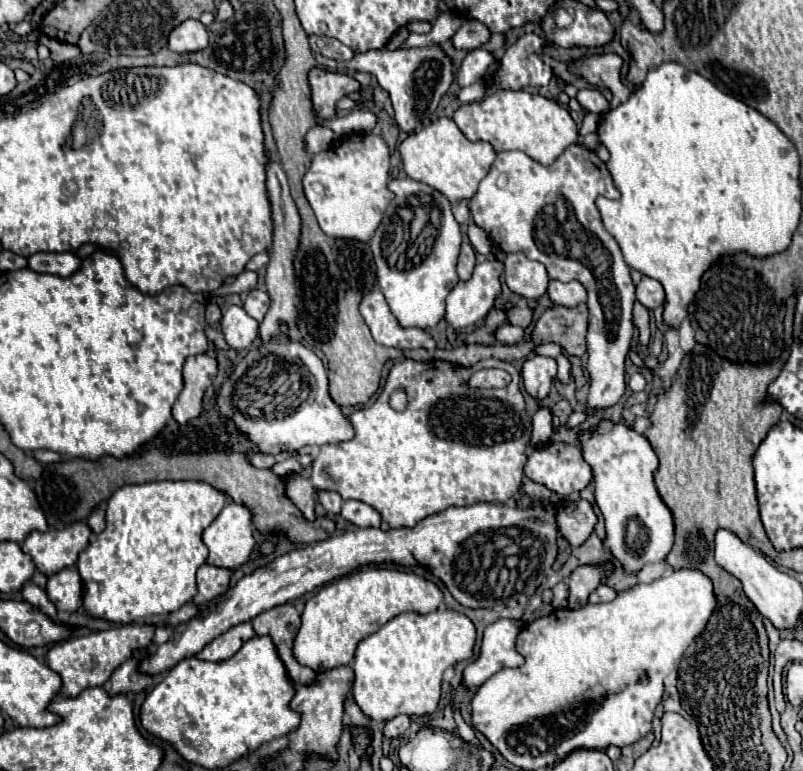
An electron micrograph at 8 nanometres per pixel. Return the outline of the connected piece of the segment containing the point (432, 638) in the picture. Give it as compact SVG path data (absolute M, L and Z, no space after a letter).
M451 609L401 613L359 643L353 659L355 703L373 721L387 721L401 713L433 713L441 697L443 671L463 659L471 659L475 637L477 631L471 619Z

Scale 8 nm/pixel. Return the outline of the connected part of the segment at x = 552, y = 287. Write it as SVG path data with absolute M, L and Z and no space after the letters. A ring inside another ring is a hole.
M549 281L549 297L555 305L567 305L567 307L575 307L579 303L587 301L587 291L579 281Z

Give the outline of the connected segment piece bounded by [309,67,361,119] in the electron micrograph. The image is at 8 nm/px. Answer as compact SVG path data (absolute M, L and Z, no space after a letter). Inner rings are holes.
M313 67L309 71L309 87L311 87L311 103L313 111L319 119L327 119L335 115L335 103L347 93L353 93L361 85L343 73L331 73L325 69Z

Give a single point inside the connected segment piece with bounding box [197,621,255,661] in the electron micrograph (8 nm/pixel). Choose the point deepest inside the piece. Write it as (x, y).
(226, 646)

